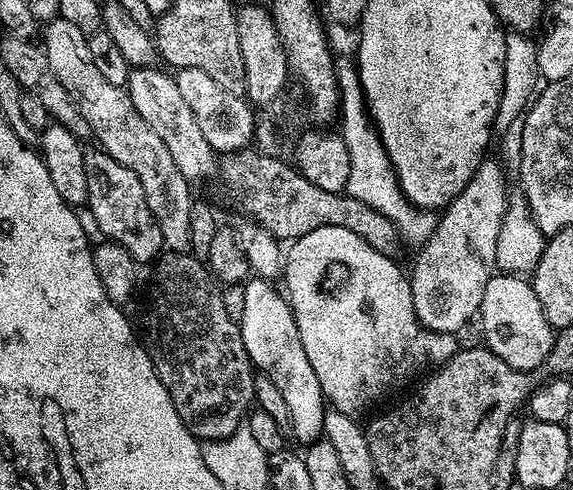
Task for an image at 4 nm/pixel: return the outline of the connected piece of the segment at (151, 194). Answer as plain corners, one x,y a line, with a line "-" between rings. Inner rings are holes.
55,17
45,26
46,41
44,48
48,55
48,63
52,63
52,71
56,71
56,79
68,91
68,95
76,103
80,115
90,124
93,140
116,163
124,163
128,171
140,179
140,187
144,187
144,199
148,199
148,211
152,211
156,227
160,227
162,244
167,250
175,253
187,252
190,248
190,198
191,182
180,175
180,167
172,160
168,147
160,140
160,135
144,123
140,111
136,111
130,94
123,86
108,83
104,75
92,63
92,51
88,51
87,34
80,31
68,19

